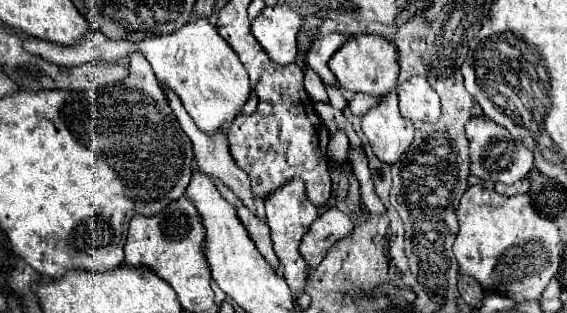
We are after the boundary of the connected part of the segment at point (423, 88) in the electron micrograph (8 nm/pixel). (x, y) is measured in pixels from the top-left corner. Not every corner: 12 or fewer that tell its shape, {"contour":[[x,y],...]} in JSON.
{"contour":[[423,75],[397,87],[405,119],[435,123],[441,101]]}

